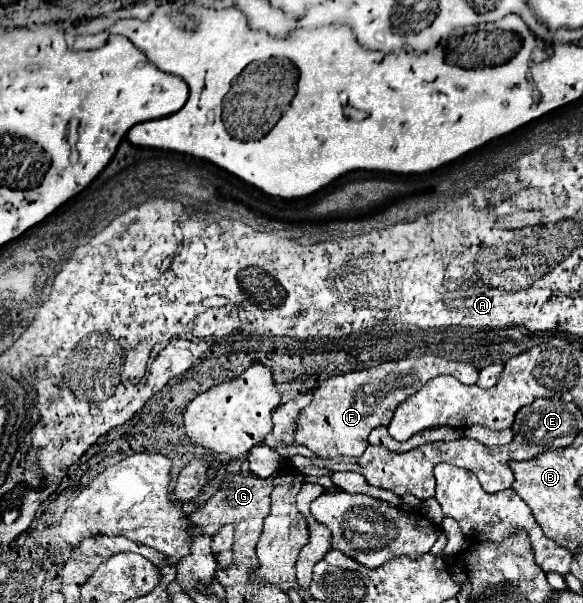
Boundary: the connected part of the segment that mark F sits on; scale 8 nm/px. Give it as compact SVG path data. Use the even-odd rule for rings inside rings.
M420 356L400 362L384 362L376 368L358 370L342 376L334 376L314 388L314 400L300 412L296 442L306 446L318 458L336 456L359 457L368 446L368 434L376 426L388 426L396 406L410 394L420 390L428 380L440 374L450 374L462 384L476 384L478 368L466 362L452 362L440 356Z

